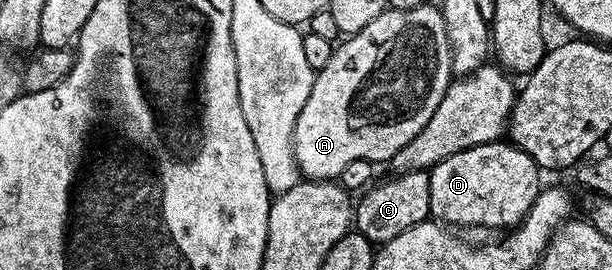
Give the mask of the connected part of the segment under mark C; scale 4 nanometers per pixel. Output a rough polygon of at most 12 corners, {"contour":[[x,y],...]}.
{"contour":[[428,171],[372,185],[353,210],[373,244],[428,221]]}

